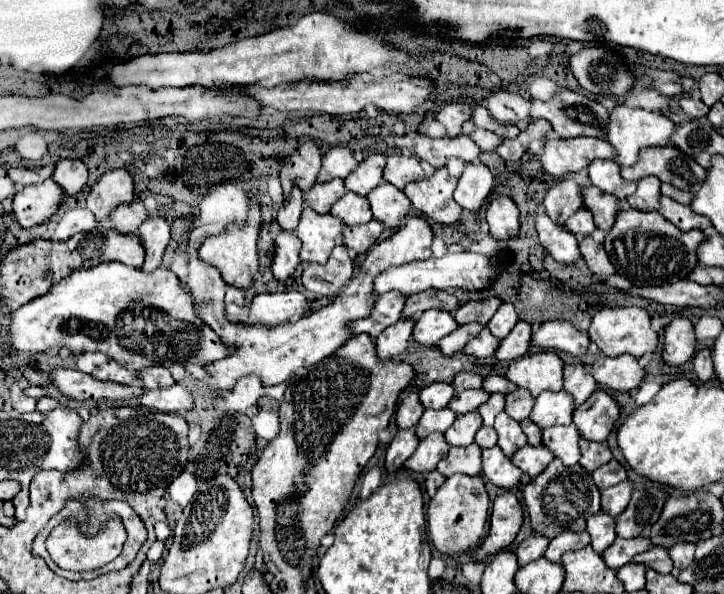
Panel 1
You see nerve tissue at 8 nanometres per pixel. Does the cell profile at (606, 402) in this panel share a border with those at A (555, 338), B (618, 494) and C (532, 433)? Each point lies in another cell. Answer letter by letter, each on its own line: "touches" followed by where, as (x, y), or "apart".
A: apart
B: apart
C: apart

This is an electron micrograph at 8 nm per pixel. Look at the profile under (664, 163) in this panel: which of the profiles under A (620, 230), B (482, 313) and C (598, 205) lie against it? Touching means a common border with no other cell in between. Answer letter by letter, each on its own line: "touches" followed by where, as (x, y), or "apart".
A: apart
B: apart
C: apart

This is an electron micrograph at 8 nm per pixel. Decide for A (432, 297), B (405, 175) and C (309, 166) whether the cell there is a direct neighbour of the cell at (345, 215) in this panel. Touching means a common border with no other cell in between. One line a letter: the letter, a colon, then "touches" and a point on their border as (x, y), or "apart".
A: apart
B: apart
C: apart

